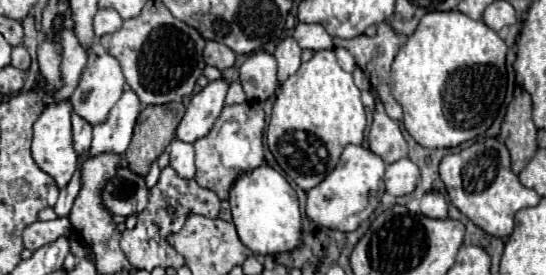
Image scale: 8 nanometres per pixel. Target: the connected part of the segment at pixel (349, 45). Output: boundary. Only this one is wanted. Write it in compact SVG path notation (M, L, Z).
M381 22L381 24L377 26L377 34L375 34L373 38L369 38L369 36L365 36L365 34L355 36L355 38L349 38L349 40L345 40L345 38L333 38L333 44L335 44L335 46L347 48L347 50L355 56L357 66L359 66L359 68L365 72L365 76L369 78L371 86L375 88L377 96L381 98L381 102L383 102L383 106L385 106L387 116L393 118L393 120L401 120L403 114L401 114L401 106L399 106L397 100L393 100L393 96L391 96L389 70L391 70L391 62L393 62L393 58L395 58L395 54L399 52L399 48L401 48L403 42L405 42L405 36L397 36L397 32L393 32L393 28L389 28L387 22Z

